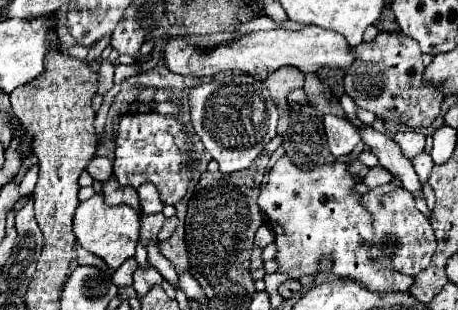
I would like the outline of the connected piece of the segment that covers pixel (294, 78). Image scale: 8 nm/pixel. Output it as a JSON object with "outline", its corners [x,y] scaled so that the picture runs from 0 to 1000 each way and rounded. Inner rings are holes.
{"outline":[[[614,216],[605,223],[596,242],[587,242],[574,274],[587,287],[592,300],[592,319],[596,332],[605,339],[609,352],[609,429],[627,416],[627,397],[631,397],[631,345],[627,345],[627,300],[640,294],[640,287],[653,287],[662,281],[666,268],[666,248],[653,223],[644,216]]]}

